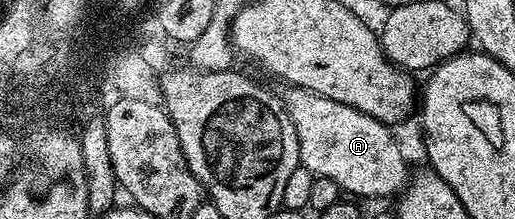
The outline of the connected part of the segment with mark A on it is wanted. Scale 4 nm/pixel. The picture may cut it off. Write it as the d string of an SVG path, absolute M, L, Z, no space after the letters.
M290 87L287 92L284 106L296 129L301 166L307 167L315 177L336 181L345 194L346 191L350 194L347 196L359 200L386 199L405 191L406 159L387 124L368 117L368 113L360 113L360 109L340 105L340 101L320 97L303 87Z

